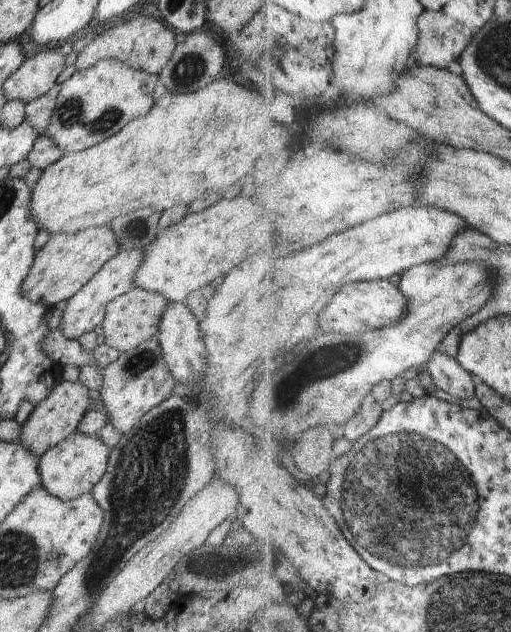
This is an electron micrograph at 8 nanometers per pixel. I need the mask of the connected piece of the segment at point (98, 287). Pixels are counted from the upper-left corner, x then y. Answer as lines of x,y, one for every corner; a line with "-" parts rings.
129,249
126,251
120,251
109,259
101,271
97,275
93,275
93,279
89,283
85,283
82,289
78,289
78,293
75,293
67,301
65,309
63,309
63,319
61,319
61,333
67,337
67,339
79,340
79,337
83,333
94,331
97,325
103,324
106,315
107,305
113,299
128,293
132,288
135,288
135,275
137,275
137,269
139,265
143,263
143,253
141,249

